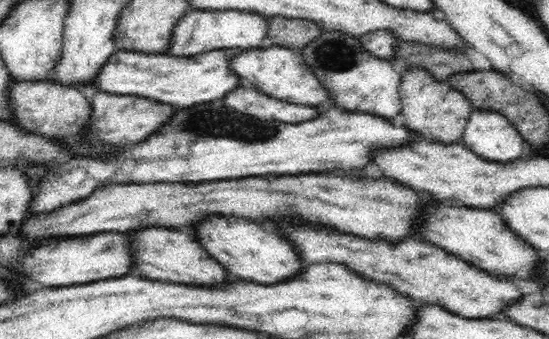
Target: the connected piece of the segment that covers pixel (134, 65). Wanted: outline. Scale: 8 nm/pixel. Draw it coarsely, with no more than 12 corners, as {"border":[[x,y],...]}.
{"border":[[238,49],[116,50],[94,89],[185,108],[239,85]]}

